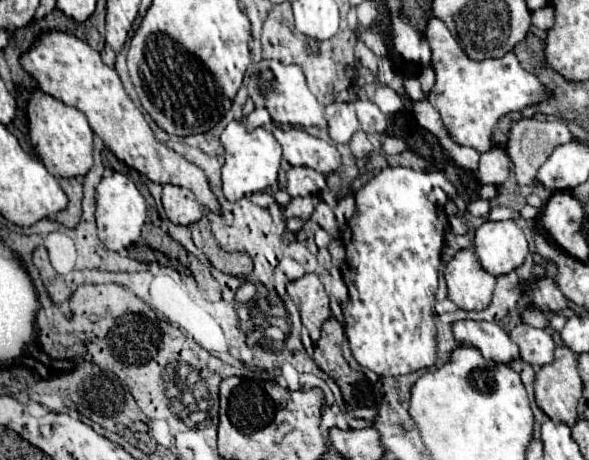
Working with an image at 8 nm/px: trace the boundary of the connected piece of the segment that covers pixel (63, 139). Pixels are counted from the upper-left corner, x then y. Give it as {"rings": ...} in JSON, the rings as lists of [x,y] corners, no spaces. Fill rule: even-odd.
{"rings":[[[35,91],[27,105],[27,117],[31,143],[53,177],[85,177],[89,173],[93,167],[93,131],[81,111],[43,91]]]}

